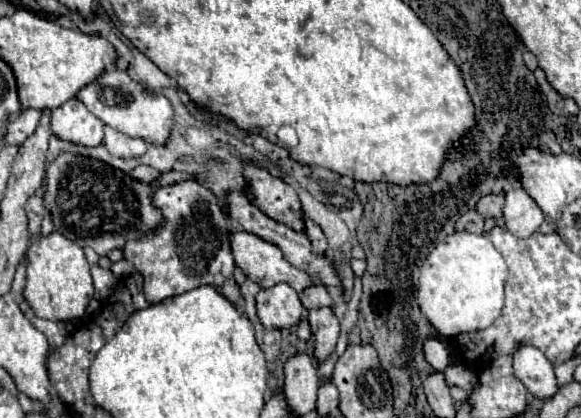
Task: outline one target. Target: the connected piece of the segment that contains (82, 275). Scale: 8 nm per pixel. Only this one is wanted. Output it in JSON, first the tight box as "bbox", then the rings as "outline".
{"bbox":[24,231,94,321],"outline":[[[54,231],[48,237],[40,237],[38,241],[34,241],[26,251],[26,259],[28,275],[24,299],[28,301],[36,317],[50,321],[70,321],[82,317],[94,293],[90,265],[84,257],[82,247]]]}

